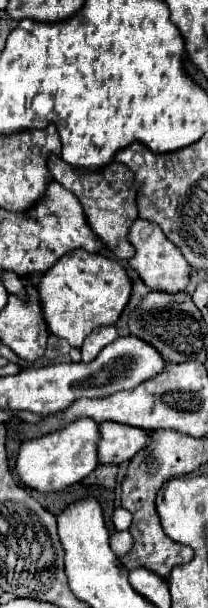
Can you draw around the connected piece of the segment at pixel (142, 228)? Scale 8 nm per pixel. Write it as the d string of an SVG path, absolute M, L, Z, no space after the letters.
M138 218L130 228L128 240L132 242L132 246L136 250L130 260L130 266L140 274L140 278L144 280L146 286L150 286L154 290L164 290L164 292L180 292L188 284L190 266L184 260L184 256L180 254L180 250L176 246L172 246L172 242L164 236L160 226Z

